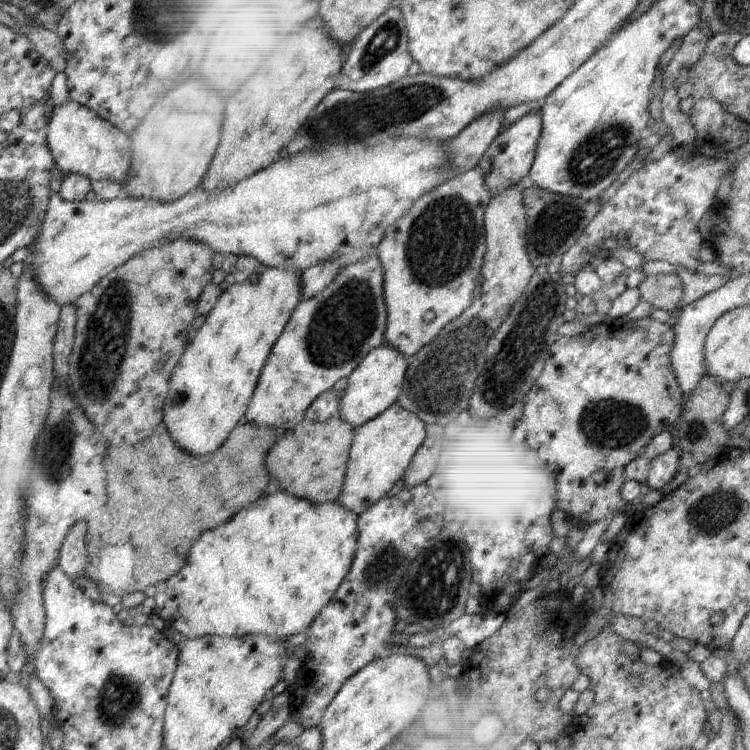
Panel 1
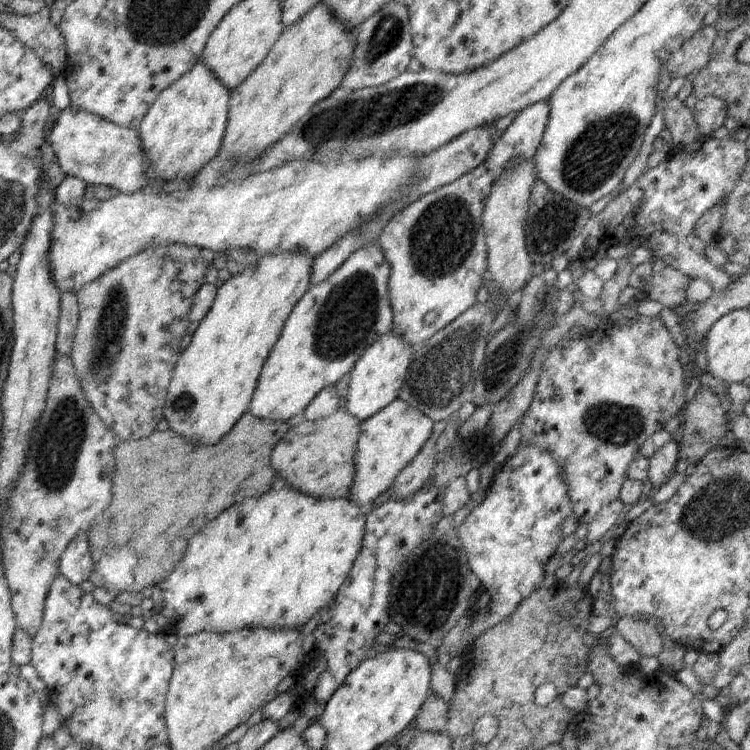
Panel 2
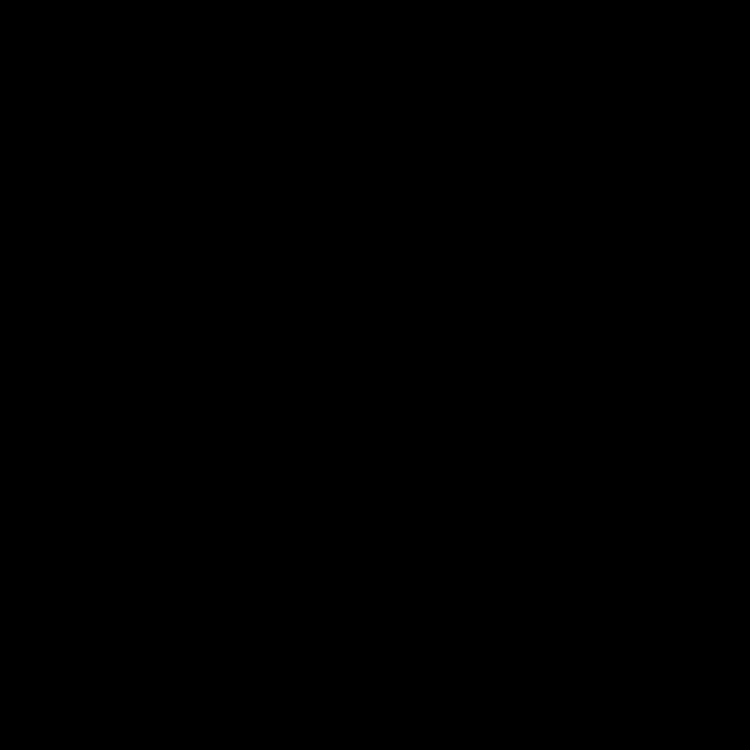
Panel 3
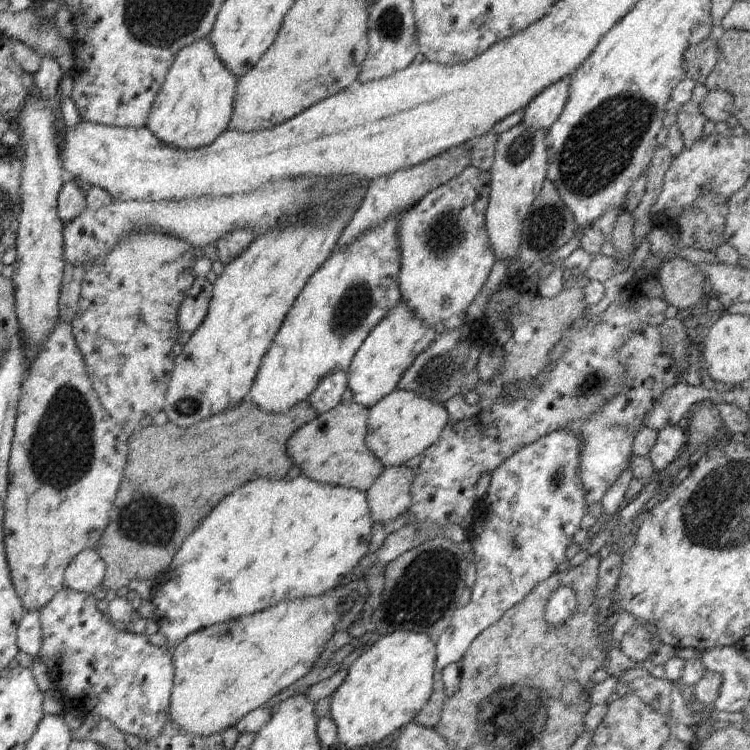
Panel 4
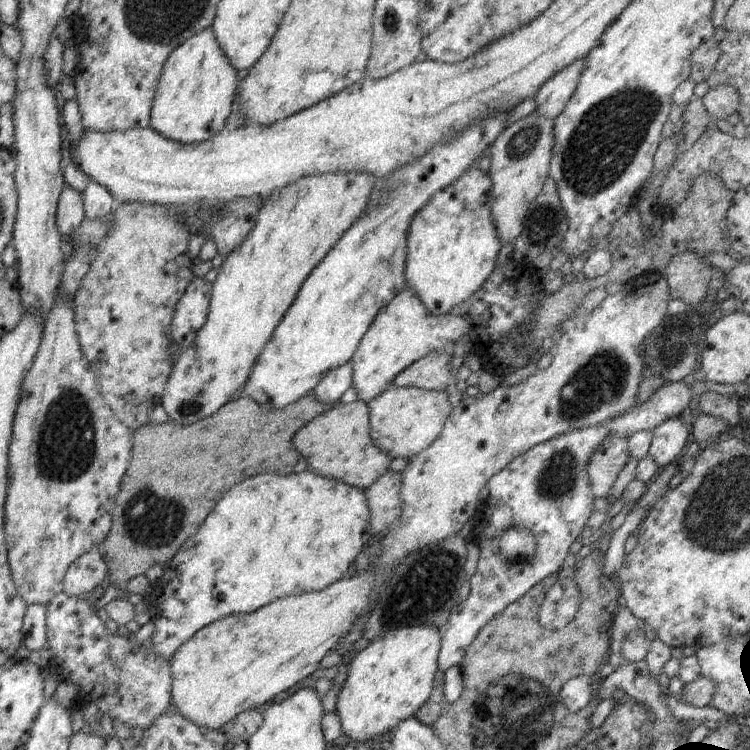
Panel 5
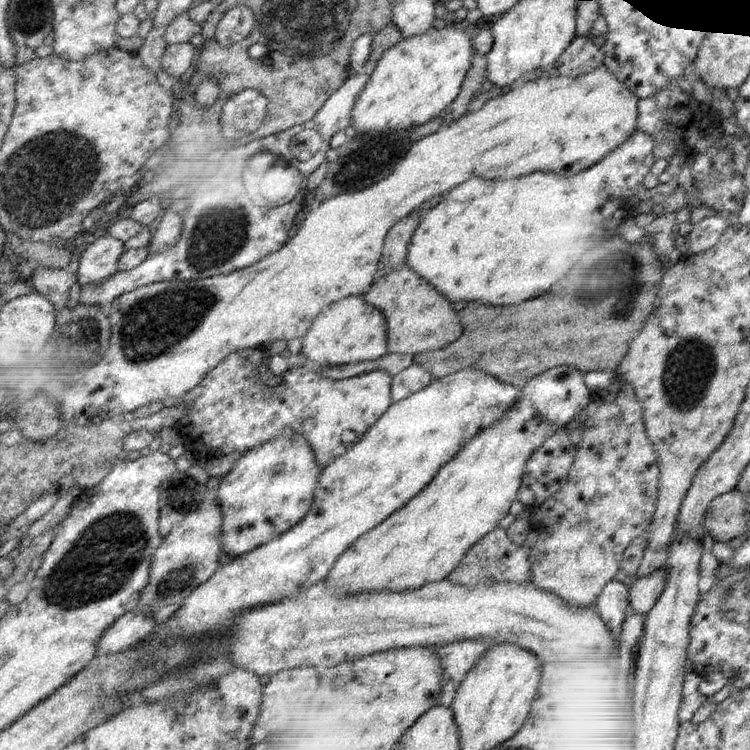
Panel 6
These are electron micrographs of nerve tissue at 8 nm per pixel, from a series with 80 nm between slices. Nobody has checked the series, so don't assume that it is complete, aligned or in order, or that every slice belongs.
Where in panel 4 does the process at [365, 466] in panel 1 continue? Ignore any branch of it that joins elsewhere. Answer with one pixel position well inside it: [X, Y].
[402, 426]

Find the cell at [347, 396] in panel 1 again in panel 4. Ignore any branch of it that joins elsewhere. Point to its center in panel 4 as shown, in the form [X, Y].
[391, 347]

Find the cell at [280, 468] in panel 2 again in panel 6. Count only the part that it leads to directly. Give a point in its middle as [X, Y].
[418, 317]

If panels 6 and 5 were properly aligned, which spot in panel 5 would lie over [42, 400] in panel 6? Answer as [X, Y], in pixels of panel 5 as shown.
[697, 285]

